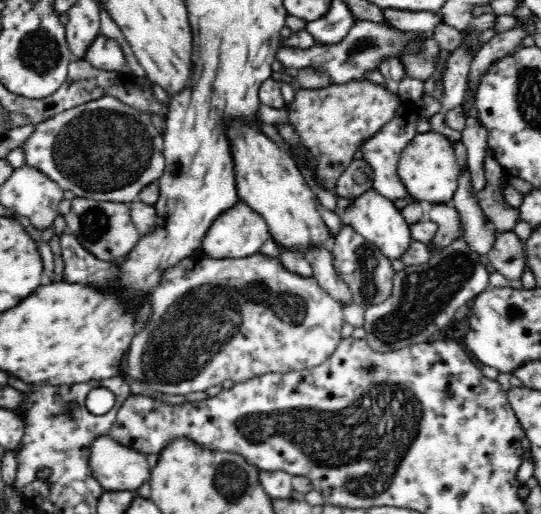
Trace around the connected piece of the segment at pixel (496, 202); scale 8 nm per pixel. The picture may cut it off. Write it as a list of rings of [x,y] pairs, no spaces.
[[[489,147],[487,152],[483,162],[486,184],[477,190],[478,202],[487,220],[499,233],[510,232],[520,220],[519,208],[506,202],[499,187],[499,179],[505,174],[505,170],[494,158]]]

